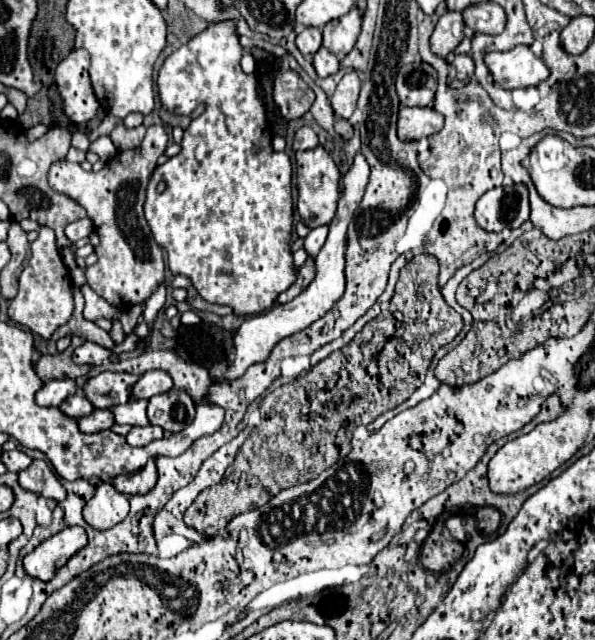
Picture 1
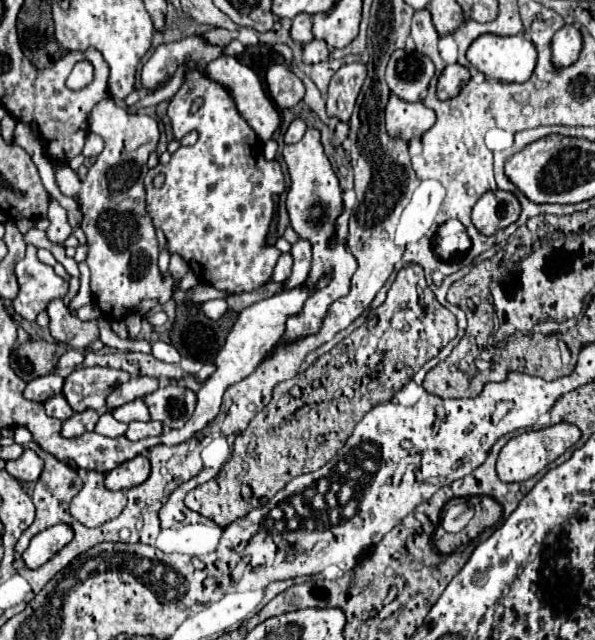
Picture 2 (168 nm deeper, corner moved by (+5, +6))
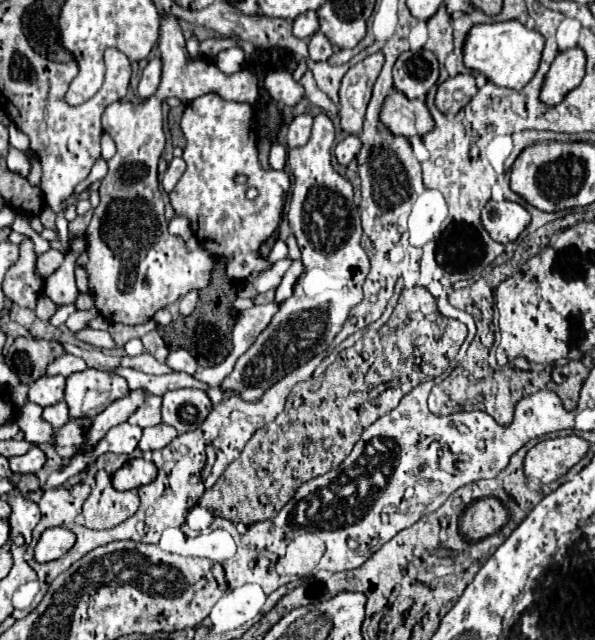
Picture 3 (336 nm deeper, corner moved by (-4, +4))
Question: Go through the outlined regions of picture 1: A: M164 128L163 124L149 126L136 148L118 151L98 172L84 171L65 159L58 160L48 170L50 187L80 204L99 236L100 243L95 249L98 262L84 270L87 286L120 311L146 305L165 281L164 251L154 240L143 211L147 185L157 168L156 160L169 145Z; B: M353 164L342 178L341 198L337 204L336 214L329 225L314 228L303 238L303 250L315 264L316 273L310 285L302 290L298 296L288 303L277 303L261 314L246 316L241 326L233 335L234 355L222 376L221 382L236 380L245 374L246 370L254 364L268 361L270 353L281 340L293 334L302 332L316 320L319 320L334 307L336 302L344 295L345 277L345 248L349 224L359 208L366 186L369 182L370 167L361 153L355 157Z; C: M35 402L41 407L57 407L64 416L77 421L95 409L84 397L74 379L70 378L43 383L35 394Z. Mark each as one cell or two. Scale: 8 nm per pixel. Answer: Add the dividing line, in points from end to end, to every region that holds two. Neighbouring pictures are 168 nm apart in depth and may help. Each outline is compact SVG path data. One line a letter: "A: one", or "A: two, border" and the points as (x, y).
A: one
B: two, border (329, 225), (324, 243), (314, 256), (314, 260)
C: two, border (79, 391), (70, 395), (56, 406)

